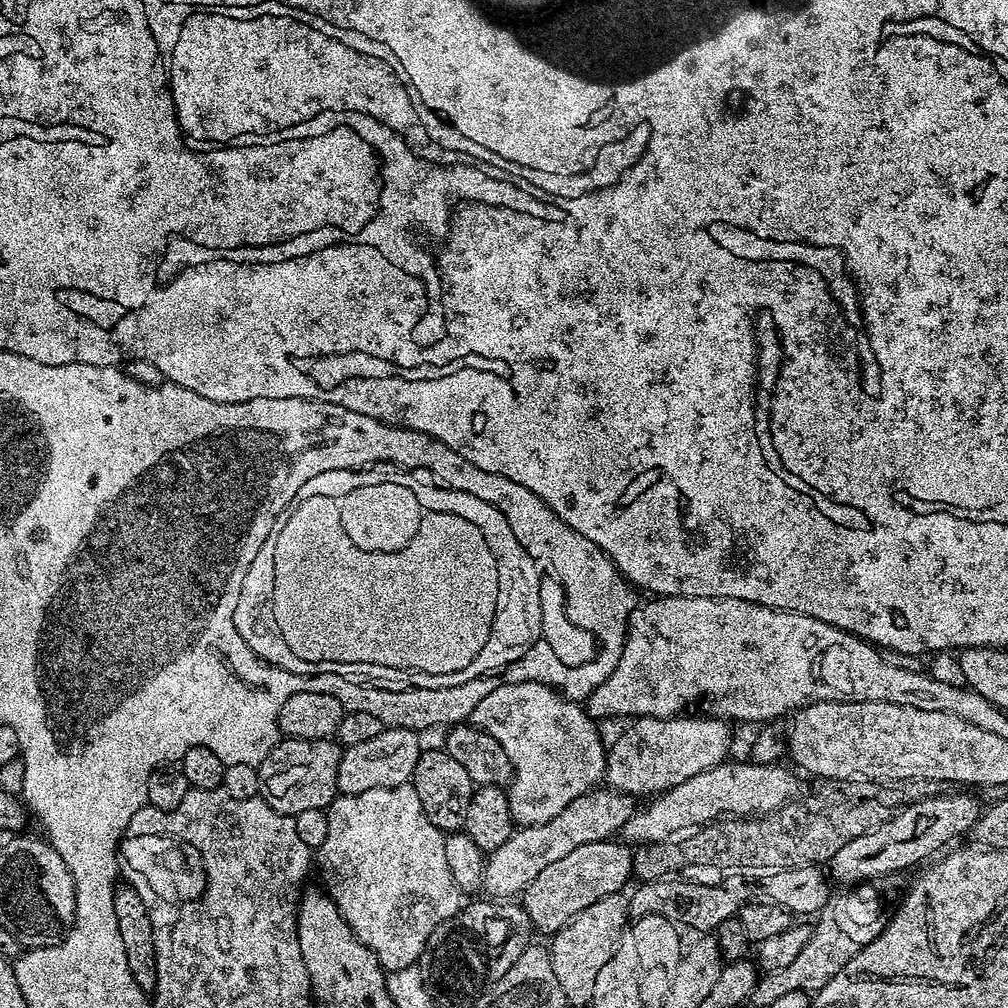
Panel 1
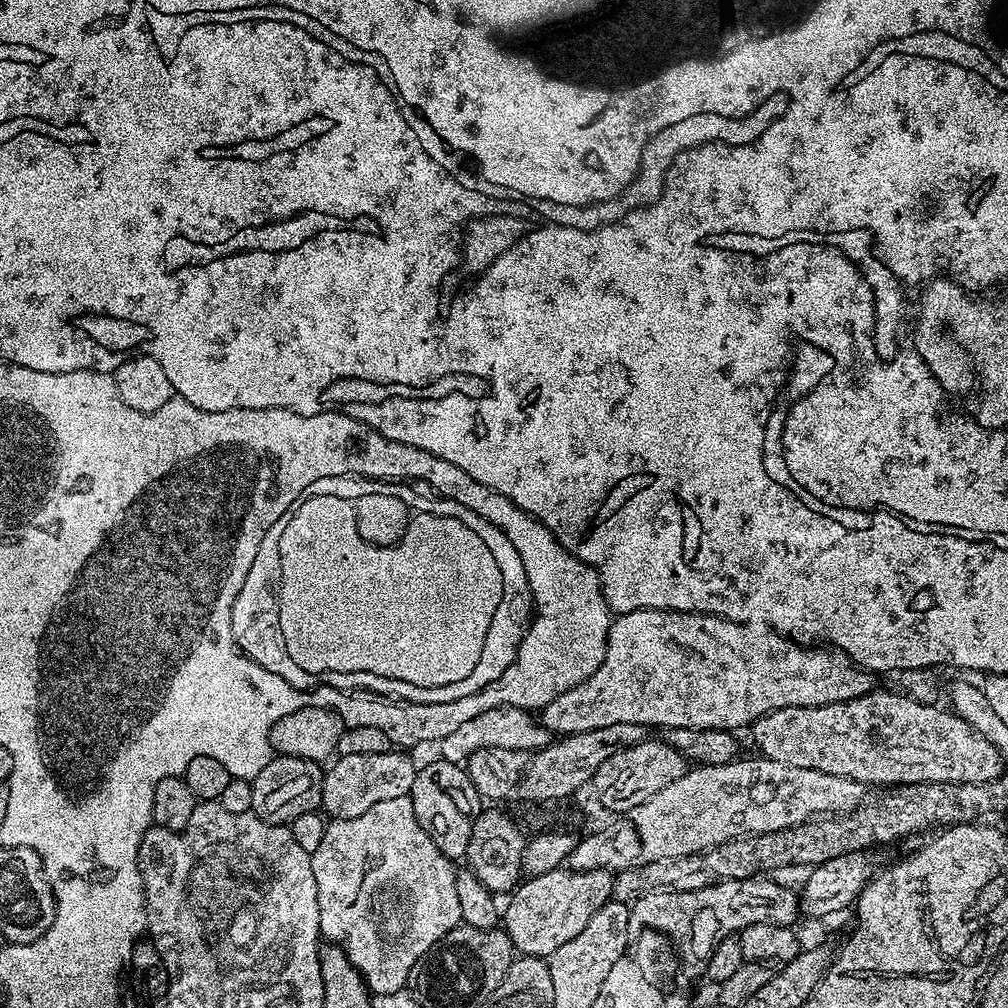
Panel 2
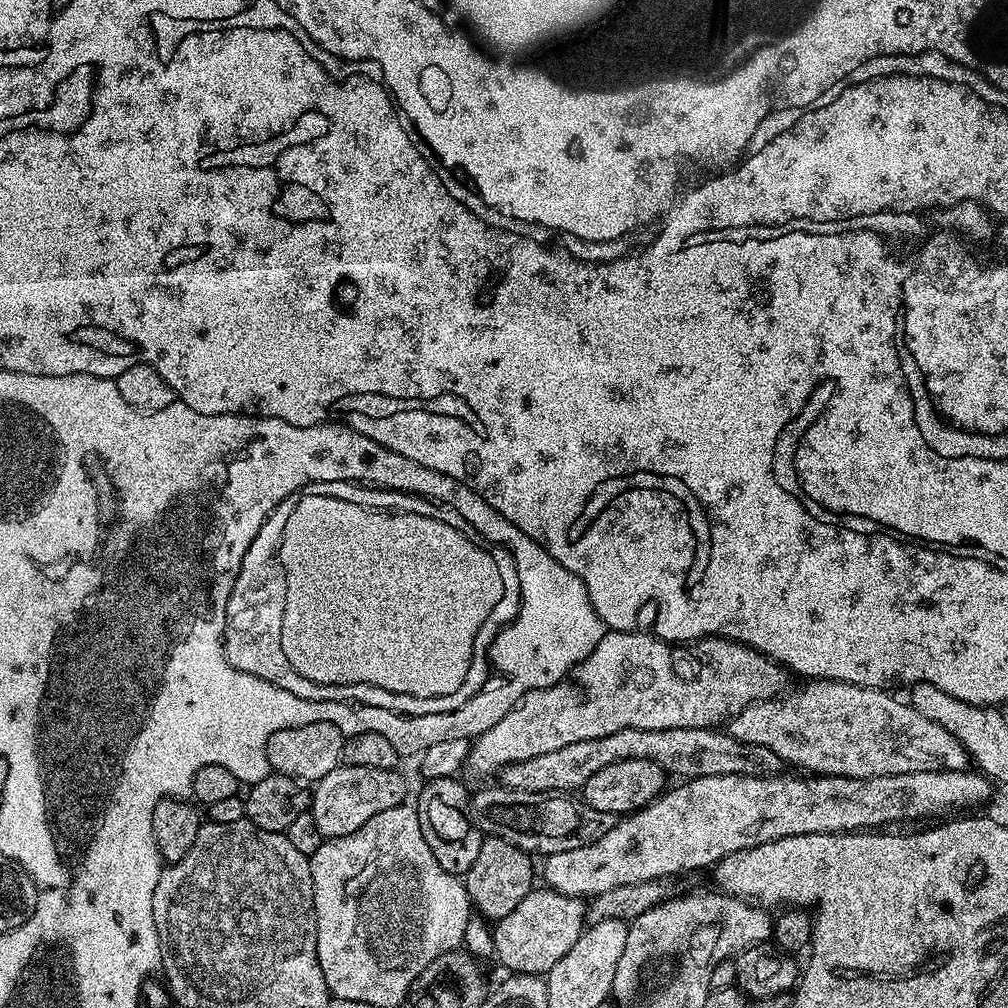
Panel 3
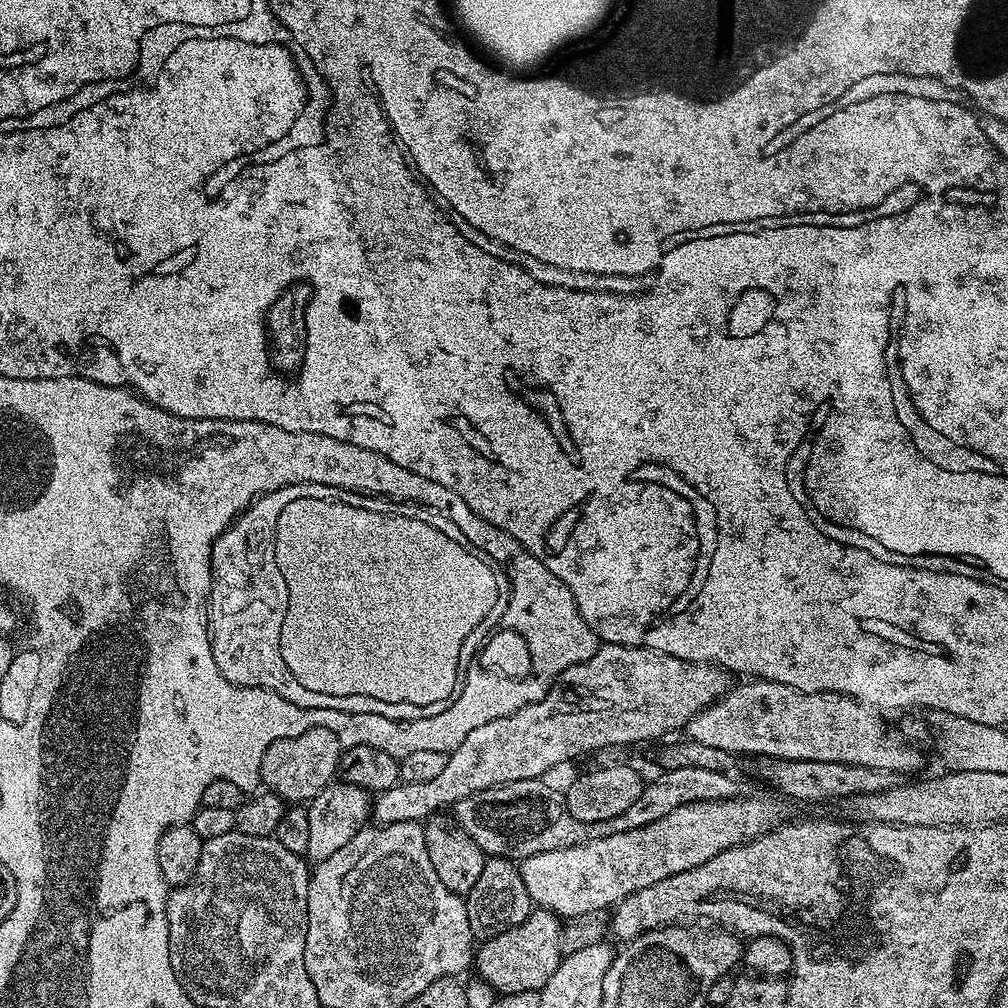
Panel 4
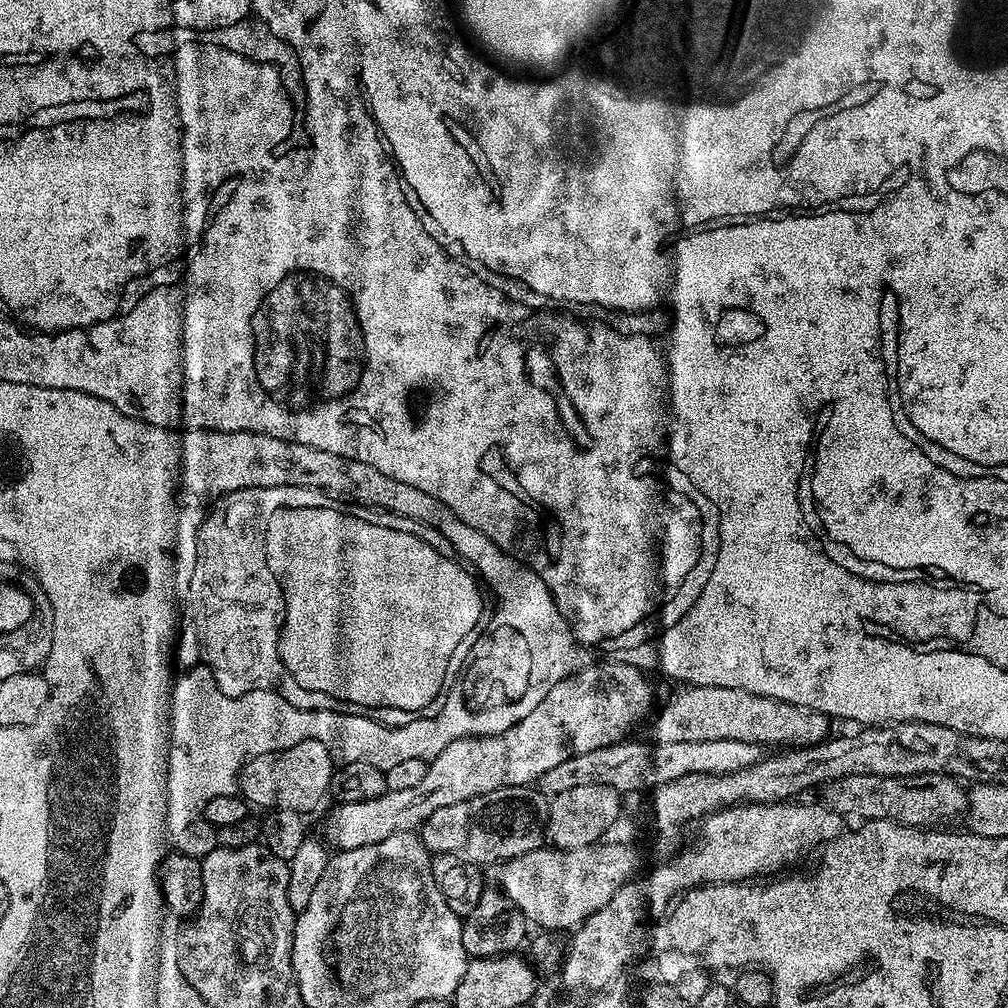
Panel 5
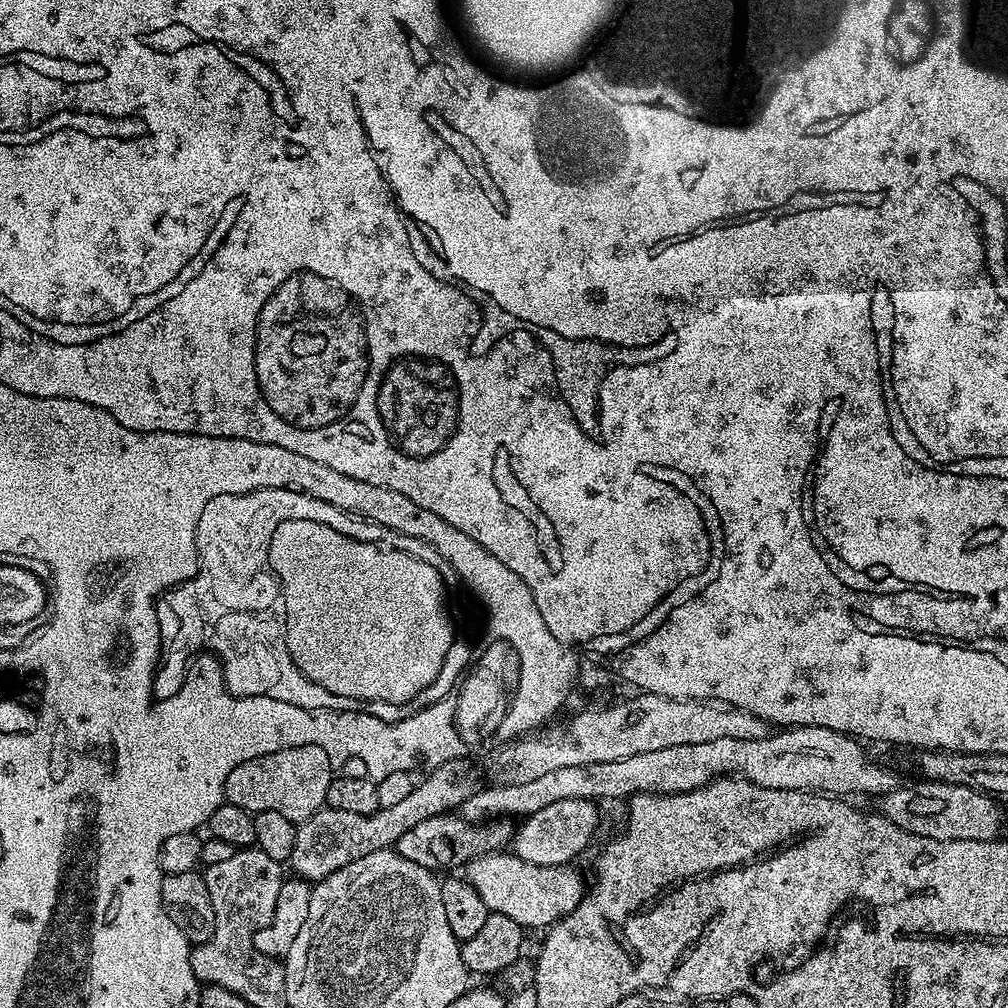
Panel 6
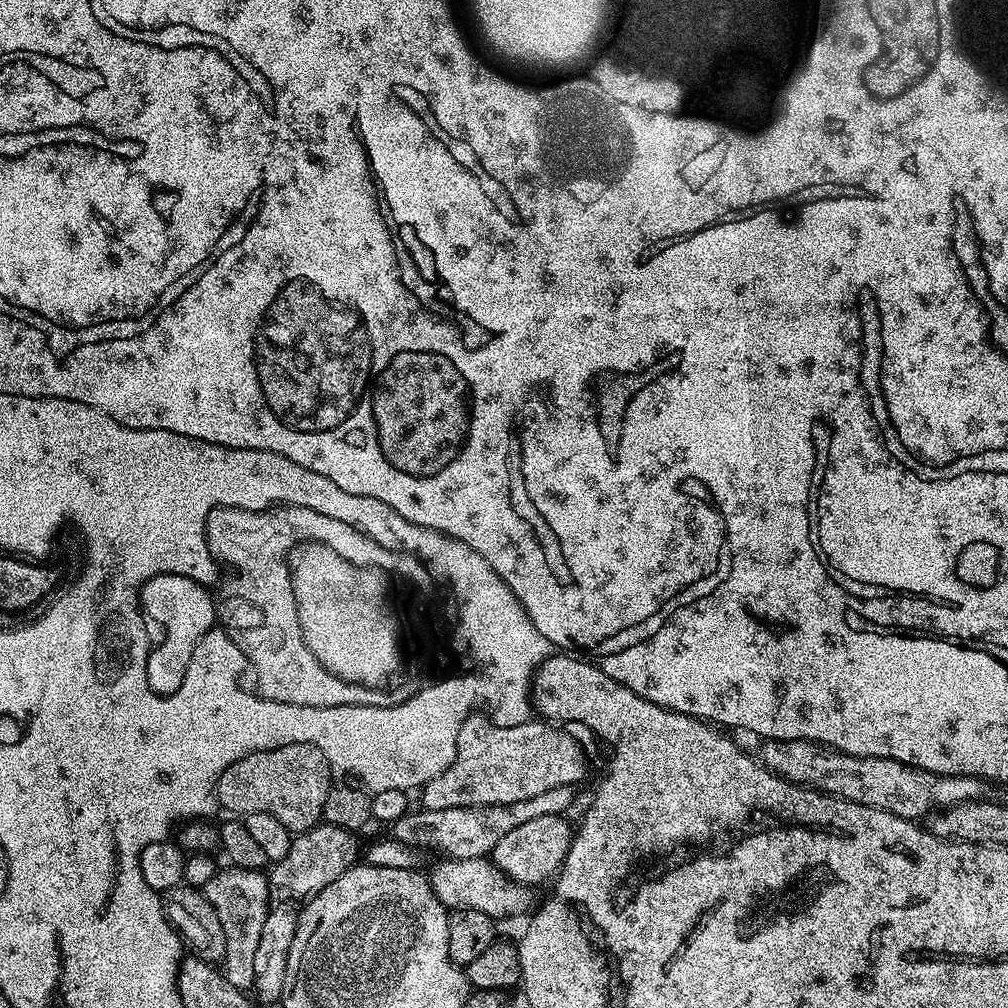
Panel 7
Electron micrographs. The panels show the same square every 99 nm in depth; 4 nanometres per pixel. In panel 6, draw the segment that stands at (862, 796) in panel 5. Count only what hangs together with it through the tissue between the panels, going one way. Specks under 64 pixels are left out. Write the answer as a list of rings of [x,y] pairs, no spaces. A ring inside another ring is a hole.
[[[921,779],[919,783],[898,786],[879,797],[879,814],[910,834],[935,840],[994,840],[1003,833],[1003,807],[995,796],[941,780]]]

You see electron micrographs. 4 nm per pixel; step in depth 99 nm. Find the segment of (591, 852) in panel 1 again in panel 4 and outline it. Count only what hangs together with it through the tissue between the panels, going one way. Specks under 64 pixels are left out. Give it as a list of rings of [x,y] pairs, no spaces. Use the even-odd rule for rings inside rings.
[[[536,908],[518,926],[498,934],[493,940],[485,940],[475,949],[474,968],[477,968],[479,979],[484,980],[497,993],[509,996],[510,994],[522,994],[523,992],[539,992],[550,982],[554,970],[558,970],[562,953],[560,950],[560,929],[562,927],[561,917],[546,911],[544,908]]]

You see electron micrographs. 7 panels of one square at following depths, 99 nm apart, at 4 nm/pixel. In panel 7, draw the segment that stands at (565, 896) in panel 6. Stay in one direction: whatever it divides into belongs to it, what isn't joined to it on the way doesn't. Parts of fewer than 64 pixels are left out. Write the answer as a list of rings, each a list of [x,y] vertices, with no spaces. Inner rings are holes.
[[[444,858],[439,862],[441,864],[430,872],[432,889],[438,902],[442,902],[449,910],[469,908],[470,910],[482,910],[482,914],[493,918],[501,918],[500,916],[516,916],[524,911],[527,913],[533,907],[533,889],[522,884],[515,884],[509,876],[504,875],[492,863],[491,859],[450,860]]]

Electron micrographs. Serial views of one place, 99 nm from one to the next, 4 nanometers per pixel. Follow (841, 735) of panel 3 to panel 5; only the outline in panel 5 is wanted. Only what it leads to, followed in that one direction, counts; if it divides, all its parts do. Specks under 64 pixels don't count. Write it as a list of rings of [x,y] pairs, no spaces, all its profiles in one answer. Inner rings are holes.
[[[691,686],[681,687],[677,696],[672,696],[655,713],[656,721],[652,724],[651,739],[657,744],[662,742],[715,742],[718,738],[734,738],[734,742],[750,742],[767,746],[807,746],[821,744],[829,739],[829,717],[809,708],[799,708],[790,702],[782,702],[774,698],[766,698],[762,694],[750,694],[746,690],[730,690],[726,686]]]

